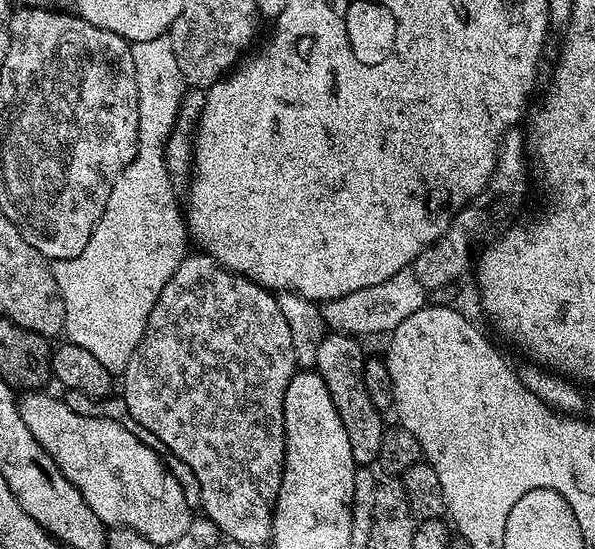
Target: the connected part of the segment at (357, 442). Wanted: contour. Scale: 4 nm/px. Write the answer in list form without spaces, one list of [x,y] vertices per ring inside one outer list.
[[[337,332],[327,333],[326,338],[316,351],[316,364],[313,369],[322,377],[324,384],[328,384],[328,396],[332,396],[332,404],[336,404],[336,412],[340,412],[340,420],[344,424],[344,432],[348,432],[348,444],[352,448],[352,460],[359,467],[370,468],[375,465],[380,456],[380,440],[384,429],[383,411],[372,404],[367,390],[364,389],[364,364],[368,357],[367,351],[362,351],[362,346],[353,334],[339,334]]]

